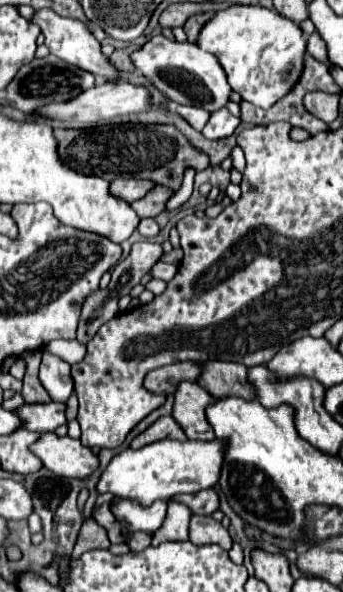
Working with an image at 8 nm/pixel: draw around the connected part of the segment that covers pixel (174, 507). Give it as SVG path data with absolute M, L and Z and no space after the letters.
M169 501L167 509L167 519L153 533L153 547L157 547L163 541L187 541L189 539L189 519L191 519L191 509L179 501Z

